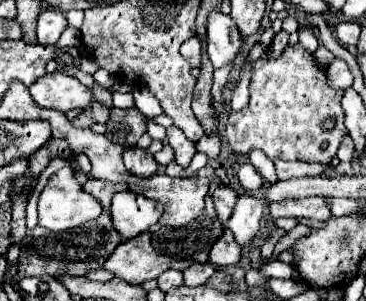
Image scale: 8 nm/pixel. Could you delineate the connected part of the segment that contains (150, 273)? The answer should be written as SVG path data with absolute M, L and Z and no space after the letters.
M208 195L206 197L206 209L188 227L172 229L172 227L164 227L164 225L156 223L154 227L150 227L150 231L146 231L146 235L138 235L138 239L120 243L114 249L114 253L110 255L110 259L104 263L104 269L110 271L114 277L120 277L126 283L134 283L134 285L140 285L148 279L156 279L166 269L184 271L192 263L206 263L208 261L208 253L224 229L226 229L224 223L220 219L216 219L214 201Z

